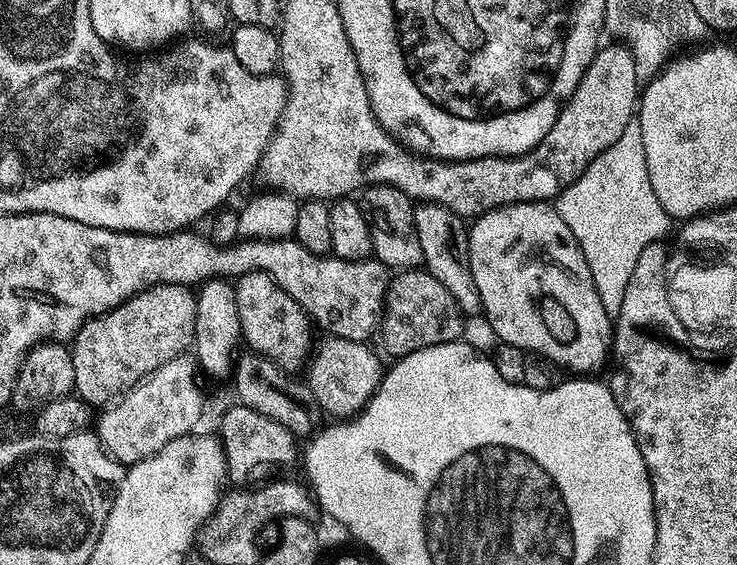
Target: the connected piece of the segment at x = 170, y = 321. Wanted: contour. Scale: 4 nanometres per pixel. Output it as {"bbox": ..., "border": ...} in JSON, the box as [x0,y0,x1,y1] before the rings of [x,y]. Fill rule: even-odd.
{"bbox":[70,284,196,406],"border":[[[153,284],[123,300],[117,308],[109,308],[100,316],[93,316],[78,329],[70,344],[74,362],[74,392],[93,406],[107,406],[145,380],[158,366],[166,366],[170,358],[185,355],[192,348],[196,292],[182,284]]]}

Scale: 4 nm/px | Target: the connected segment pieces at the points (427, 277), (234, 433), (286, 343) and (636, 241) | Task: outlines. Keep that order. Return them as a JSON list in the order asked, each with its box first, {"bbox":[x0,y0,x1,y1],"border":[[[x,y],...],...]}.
[{"bbox":[378,270,466,358],"border":[[[400,270],[388,281],[388,290],[384,294],[384,306],[380,313],[380,323],[378,325],[378,337],[384,343],[386,351],[392,358],[409,356],[426,346],[435,344],[445,344],[461,339],[465,334],[464,323],[466,317],[460,311],[460,307],[454,302],[454,298],[438,278],[434,278],[427,270]]]},{"bbox":[219,402,297,490],"border":[[[239,402],[233,403],[233,408],[224,412],[220,420],[219,439],[224,445],[224,471],[226,480],[233,489],[251,490],[259,485],[267,484],[273,478],[279,477],[283,468],[297,463],[297,437],[286,430],[279,422],[266,418],[266,414],[258,414],[258,410],[250,410]]]},{"bbox":[234,272,314,374],"border":[[[247,272],[235,281],[234,287],[238,298],[238,322],[243,343],[249,344],[252,347],[249,349],[255,355],[274,362],[283,372],[295,374],[300,367],[301,371],[309,363],[314,351],[312,317],[265,272]]]},{"bbox":[554,119,670,314],"border":[[[632,119],[614,146],[606,146],[579,178],[556,197],[554,207],[562,222],[570,226],[586,266],[590,266],[590,278],[594,278],[594,290],[598,290],[602,306],[609,314],[619,312],[626,282],[630,282],[642,250],[663,241],[670,225],[670,217],[662,210],[662,202],[654,198],[654,186],[650,186],[639,119]]]}]

